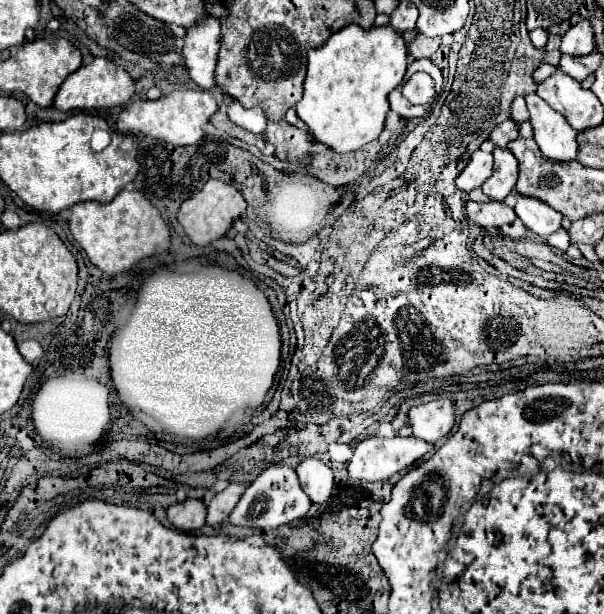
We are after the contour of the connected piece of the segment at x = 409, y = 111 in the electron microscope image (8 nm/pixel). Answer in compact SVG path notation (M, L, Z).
M403 85L395 87L395 89L389 93L391 109L393 109L397 115L405 117L405 119L413 119L413 117L423 117L423 115L427 115L427 111L429 111L431 105L429 105L429 103L425 103L425 105L413 105L413 103L409 103L409 101L403 97L401 87L403 87Z

